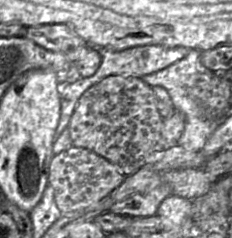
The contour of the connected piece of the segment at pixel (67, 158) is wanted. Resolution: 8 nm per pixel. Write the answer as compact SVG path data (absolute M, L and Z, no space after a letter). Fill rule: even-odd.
M74 146L53 157L48 174L48 184L54 190L54 199L62 216L100 202L117 189L125 179L126 176L105 158L88 149Z

